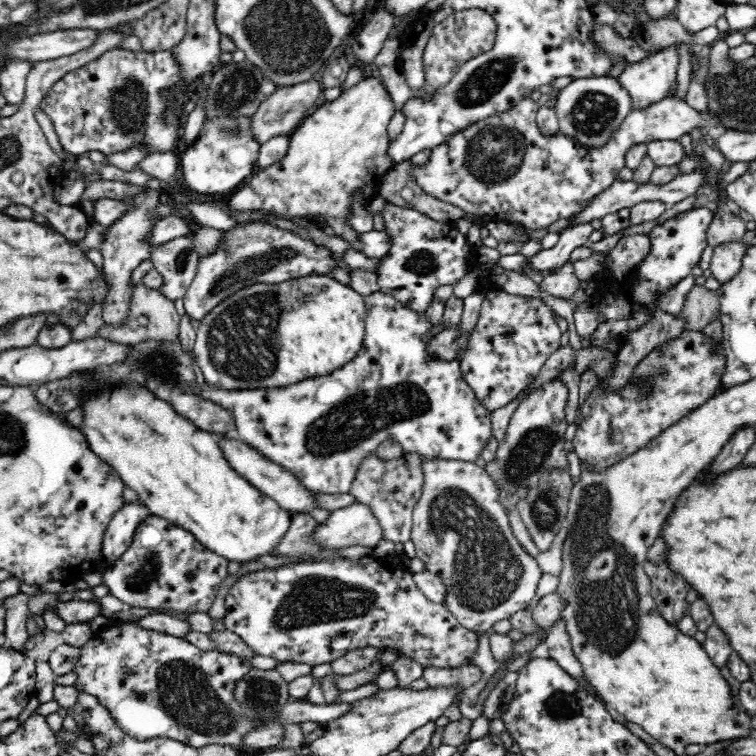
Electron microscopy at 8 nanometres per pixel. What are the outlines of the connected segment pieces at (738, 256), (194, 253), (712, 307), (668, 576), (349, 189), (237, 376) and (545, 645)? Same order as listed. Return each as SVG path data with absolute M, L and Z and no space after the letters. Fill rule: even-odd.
M743 239L726 241L714 247L710 277L718 280L720 283L718 288L724 286L733 276L736 276L737 272L740 272L746 252L747 244Z
M179 237L153 248L151 261L162 275L161 291L168 300L180 300L197 272L201 254L190 237Z
M694 285L686 295L682 310L676 314L691 328L691 331L703 332L708 322L720 314L719 294L704 285Z
M659 536L648 549L643 567L649 576L651 595L656 601L657 609L668 623L675 625L688 613L686 593L689 587L680 575L667 567L668 551L663 537Z
M376 72L372 73L368 76L368 78L364 78L362 82L358 82L356 86L352 86L352 88L348 88L345 91L342 91L340 96L333 101L321 101L311 112L310 114L303 119L303 121L293 130L293 132L289 136L289 145L287 153L278 161L275 162L272 166L266 167L257 172L257 174L253 175L248 182L246 182L246 186L244 188L240 188L236 194L234 194L231 198L227 198L226 202L228 202L228 208L230 211L237 212L252 212L254 210L260 211L266 214L275 214L278 215L279 218L287 219L292 221L293 219L298 218L306 218L308 216L321 216L326 221L327 226L330 226L340 239L344 239L351 243L358 239L358 232L355 232L348 224L346 223L347 216L352 212L352 199L353 194L357 190L362 190L364 193L364 204L372 201L376 195L379 193L380 189L380 180L382 180L382 176L389 171L392 166L394 166L394 161L392 161L392 157L388 157L388 144L390 144L390 140L388 139L388 123L390 122L390 118L394 116L396 112L396 108L394 107L394 102L390 98L390 93L386 90L384 83L377 75Z
M310 273L278 284L246 285L221 300L200 320L200 326L195 329L194 360L208 385L216 385L226 391L282 388L333 373L350 362L362 348L366 316L364 297L333 276Z
M562 620L553 622L547 632L546 640L540 642L532 652L536 657L555 660L569 676L585 685L584 670L574 656L570 637Z

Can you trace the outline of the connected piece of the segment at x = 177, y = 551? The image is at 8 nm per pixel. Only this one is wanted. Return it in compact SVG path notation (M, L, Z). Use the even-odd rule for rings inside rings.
M150 514L134 531L126 552L102 574L102 584L108 586L109 594L122 600L126 607L207 612L227 576L228 562L194 538L194 533Z

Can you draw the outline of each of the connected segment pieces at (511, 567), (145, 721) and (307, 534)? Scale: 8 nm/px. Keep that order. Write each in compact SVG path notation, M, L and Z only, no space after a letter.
M422 458L422 471L424 473L423 489L421 490L420 498L416 501L413 508L411 540L415 544L417 557L424 563L425 570L435 573L444 583L444 586L446 587L444 603L451 614L461 622L461 625L464 626L464 628L475 633L486 633L487 630L492 628L492 624L496 624L498 620L509 619L512 614L516 614L516 612L524 610L525 607L528 606L532 598L535 597L538 582L544 572L540 570L537 560L521 547L518 539L514 536L514 533L510 528L507 511L502 506L499 499L498 487L492 480L492 477L484 471L484 468L480 468L475 462L464 462L462 460L442 461L440 458L434 459L434 461L426 461L425 458Z
M109 618L107 626L93 632L80 650L80 658L74 666L78 680L73 686L78 693L90 694L109 710L118 727L131 738L146 741L155 738L170 738L188 744L196 749L222 744L244 750L242 738L248 732L269 727L265 722L250 721L242 715L240 703L234 697L236 684L246 678L252 669L250 658L243 658L227 652L203 651L185 637L172 636L140 627L134 621L122 622Z
M292 516L287 533L279 540L278 546L272 549L270 556L318 557L323 549L311 542L311 532L318 523L311 516Z

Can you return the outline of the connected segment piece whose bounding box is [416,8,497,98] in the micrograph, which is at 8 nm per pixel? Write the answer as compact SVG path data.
M480 8L454 11L450 16L435 24L422 54L425 76L422 82L416 84L419 88L423 87L423 98L446 86L467 60L490 50L495 43L496 29L492 15Z

